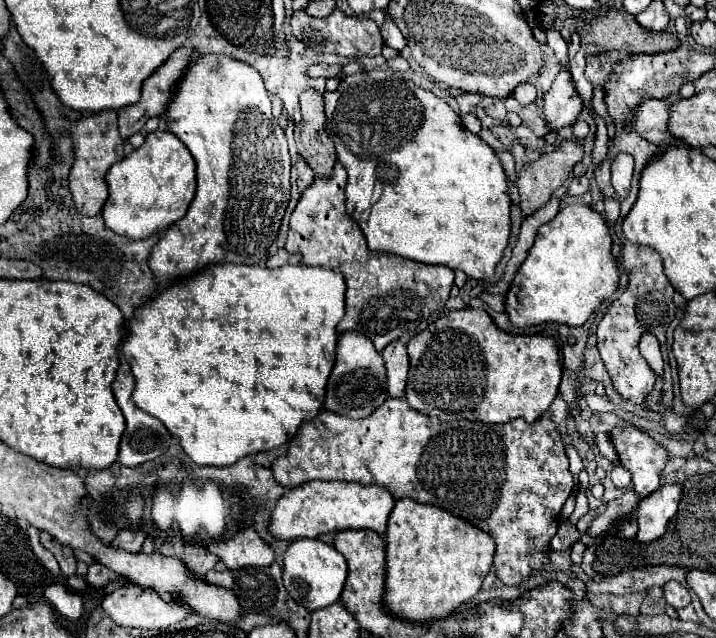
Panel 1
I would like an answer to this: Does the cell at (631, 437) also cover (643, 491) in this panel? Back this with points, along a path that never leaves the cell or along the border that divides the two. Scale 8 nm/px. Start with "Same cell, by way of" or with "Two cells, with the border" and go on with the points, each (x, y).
Same cell, by way of (646, 441), (646, 466), (642, 481), (642, 490)

